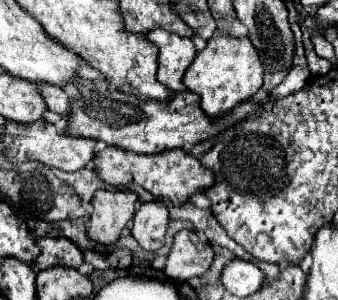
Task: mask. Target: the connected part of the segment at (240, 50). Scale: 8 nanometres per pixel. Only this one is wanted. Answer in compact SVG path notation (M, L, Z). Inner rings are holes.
M216 36L210 38L206 48L196 54L190 68L184 74L184 84L188 90L200 94L200 106L210 118L218 118L230 112L240 102L248 100L262 86L264 66L252 42L248 38Z

